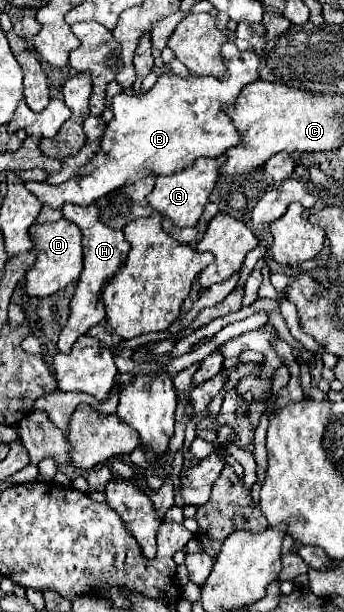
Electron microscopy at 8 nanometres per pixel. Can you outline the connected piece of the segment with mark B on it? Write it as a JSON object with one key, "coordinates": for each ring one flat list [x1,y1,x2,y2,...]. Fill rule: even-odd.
{"coordinates":[[234,42,222,44,222,60,228,70,228,76,224,80,214,76,196,76,190,74,188,78,180,78,176,74,162,74,152,90,146,90,142,96,132,94,118,94,112,98,112,112,114,118,110,120,100,144,102,150,82,168,82,174,60,184,60,186,48,186,46,182,26,182,26,188,38,196,42,204,48,204,52,208,62,208,64,204,78,204,86,206,94,200,102,198,104,194,124,186,126,182,134,182,146,174,174,174,186,166,192,166,196,158,214,158,224,154,228,148,234,148,242,144,240,132,230,122,230,116,226,114,226,108,234,106,236,96,246,84,252,84,258,80,258,64,260,56,254,52,240,52]]}

